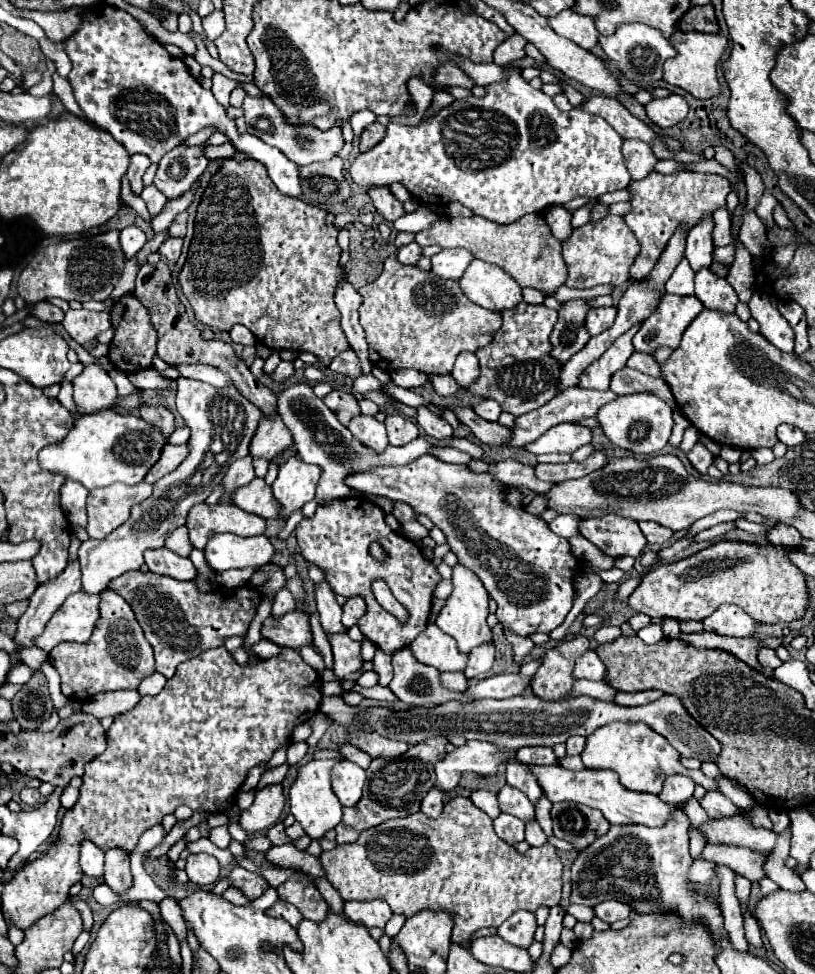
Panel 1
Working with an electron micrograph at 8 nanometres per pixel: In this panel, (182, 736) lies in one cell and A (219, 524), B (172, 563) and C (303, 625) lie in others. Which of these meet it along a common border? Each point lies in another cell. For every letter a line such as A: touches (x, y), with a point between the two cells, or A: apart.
A: apart
B: apart
C: touches (291, 648)

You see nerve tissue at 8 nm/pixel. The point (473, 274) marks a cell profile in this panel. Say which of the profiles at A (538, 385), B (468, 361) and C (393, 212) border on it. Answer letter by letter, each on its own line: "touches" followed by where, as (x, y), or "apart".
A: touches (514, 307)
B: apart
C: apart

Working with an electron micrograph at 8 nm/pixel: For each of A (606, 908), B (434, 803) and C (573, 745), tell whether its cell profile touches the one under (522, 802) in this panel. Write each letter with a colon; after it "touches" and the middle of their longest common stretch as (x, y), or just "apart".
A: apart
B: apart
C: apart

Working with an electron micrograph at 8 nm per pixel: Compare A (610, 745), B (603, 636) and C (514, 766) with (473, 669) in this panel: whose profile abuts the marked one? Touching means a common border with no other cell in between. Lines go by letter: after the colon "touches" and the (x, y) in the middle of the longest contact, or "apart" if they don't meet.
A: apart
B: apart
C: apart

